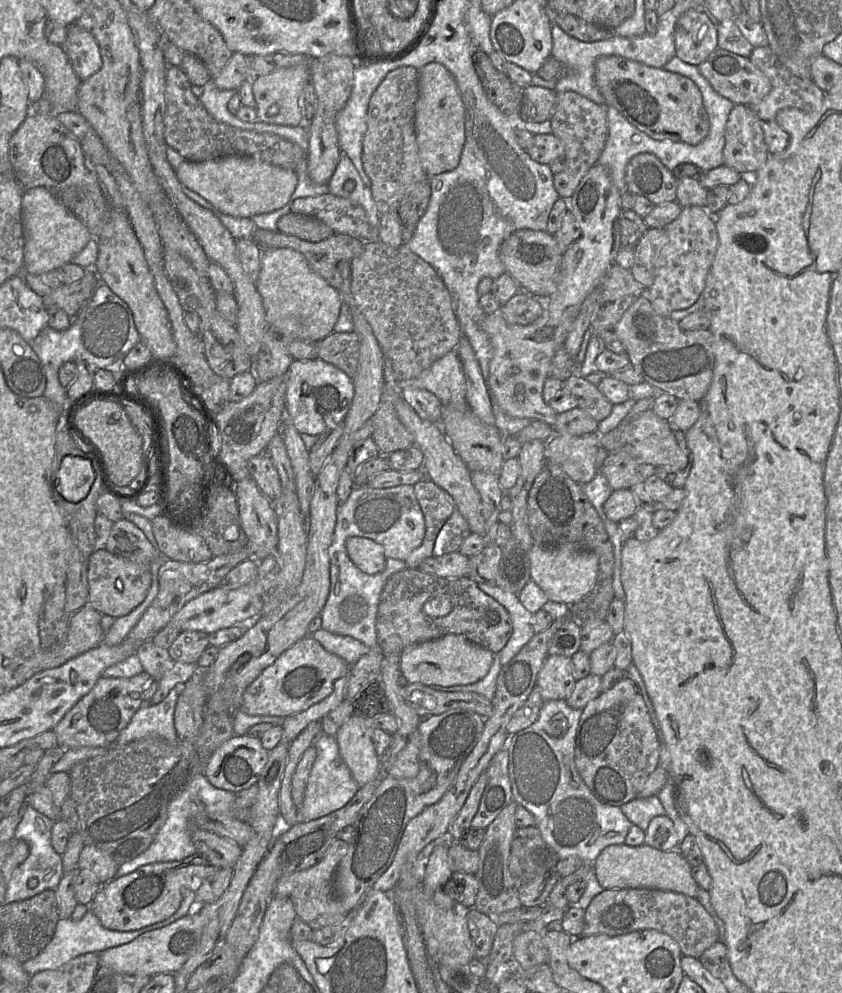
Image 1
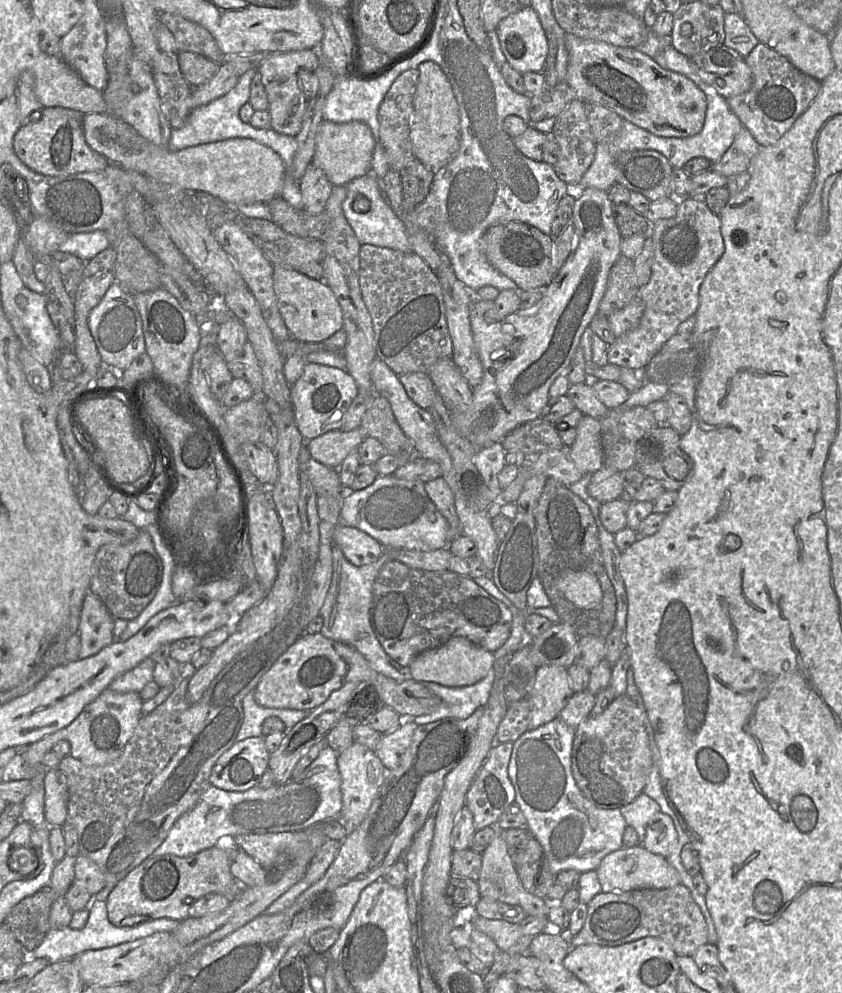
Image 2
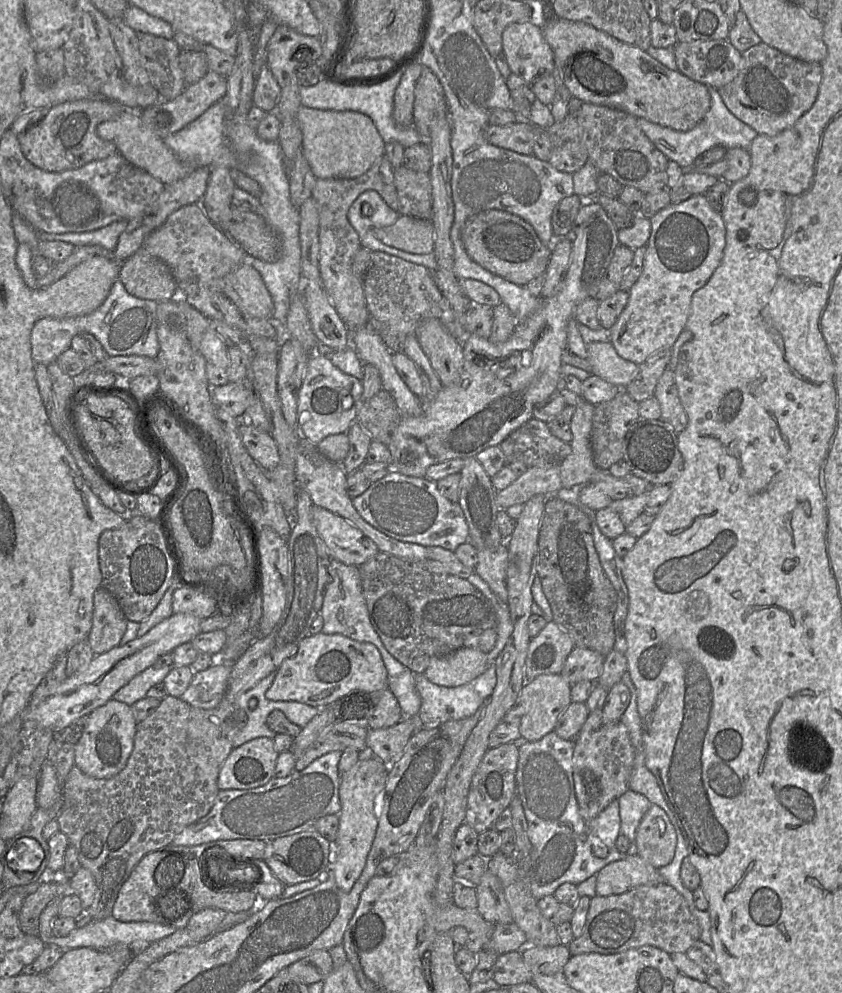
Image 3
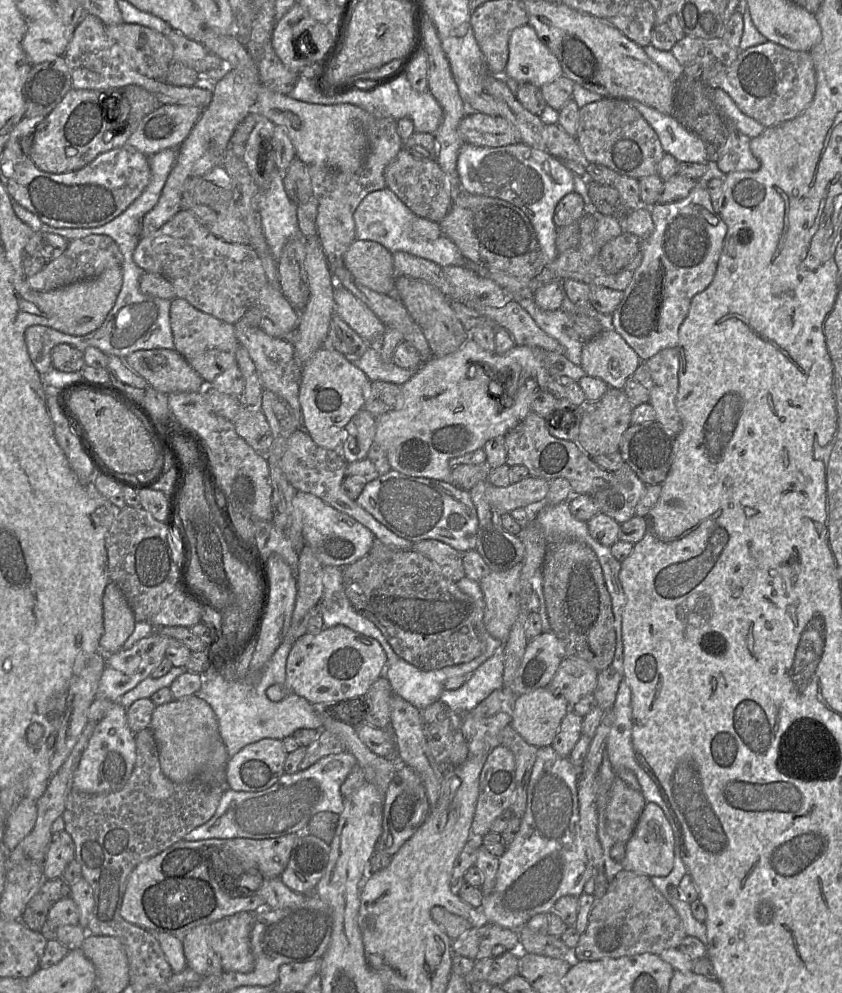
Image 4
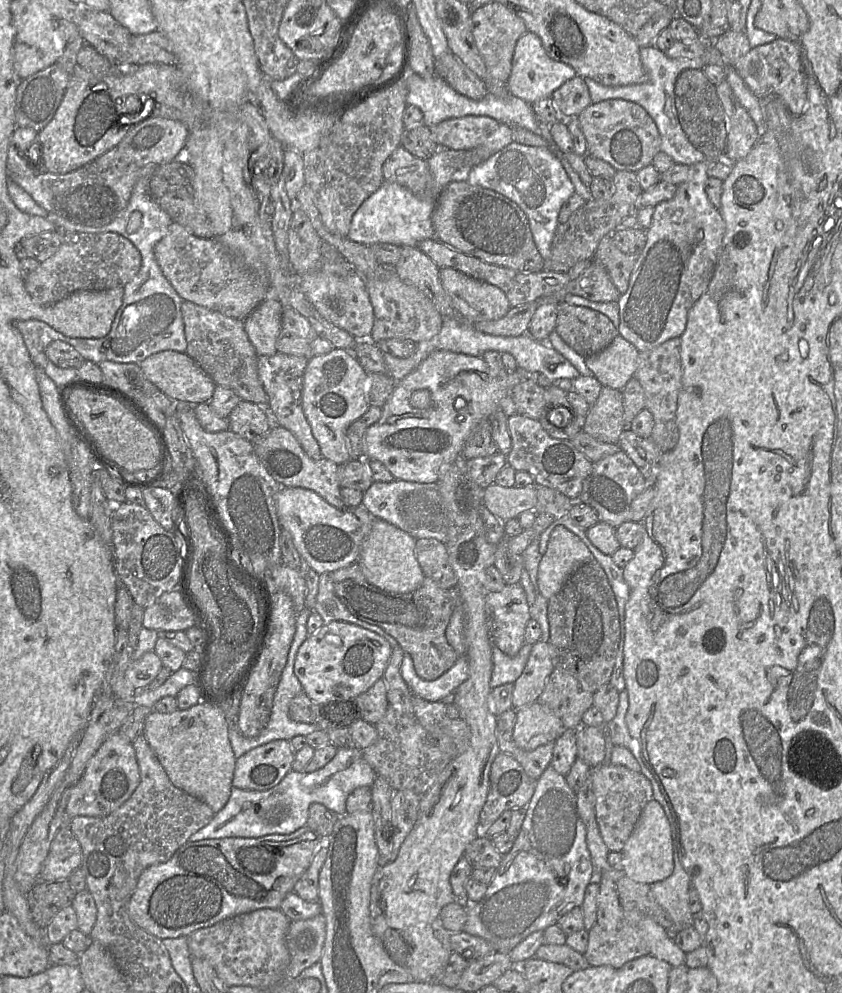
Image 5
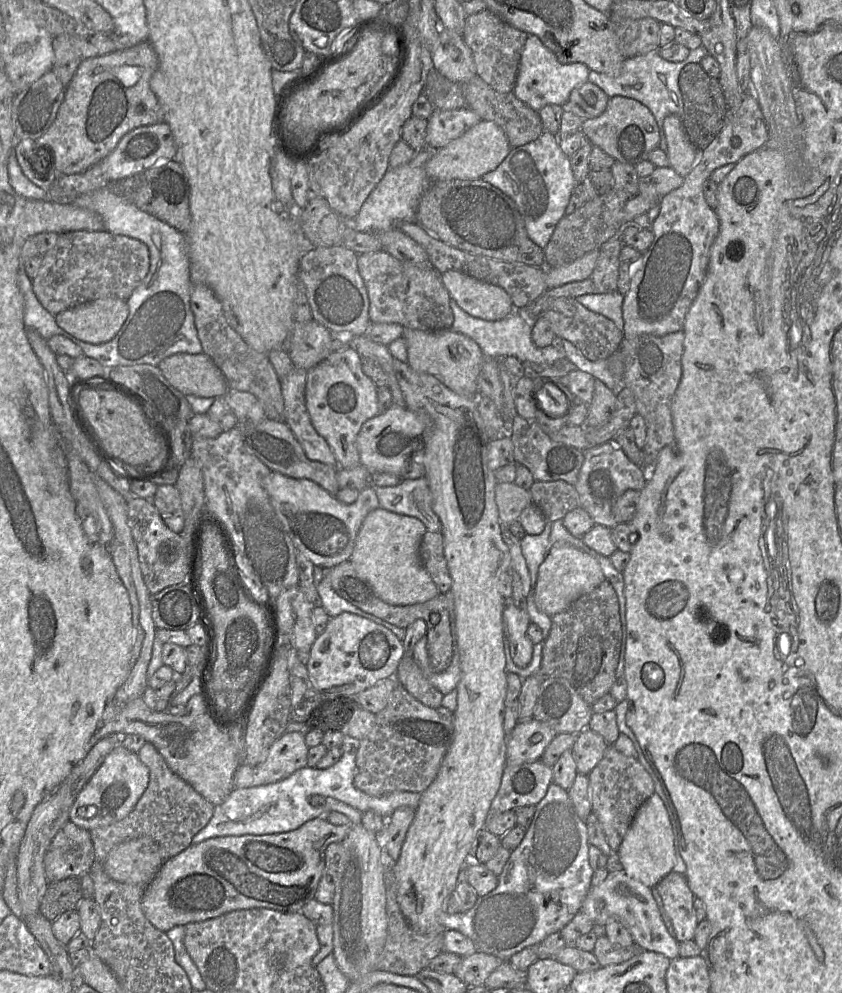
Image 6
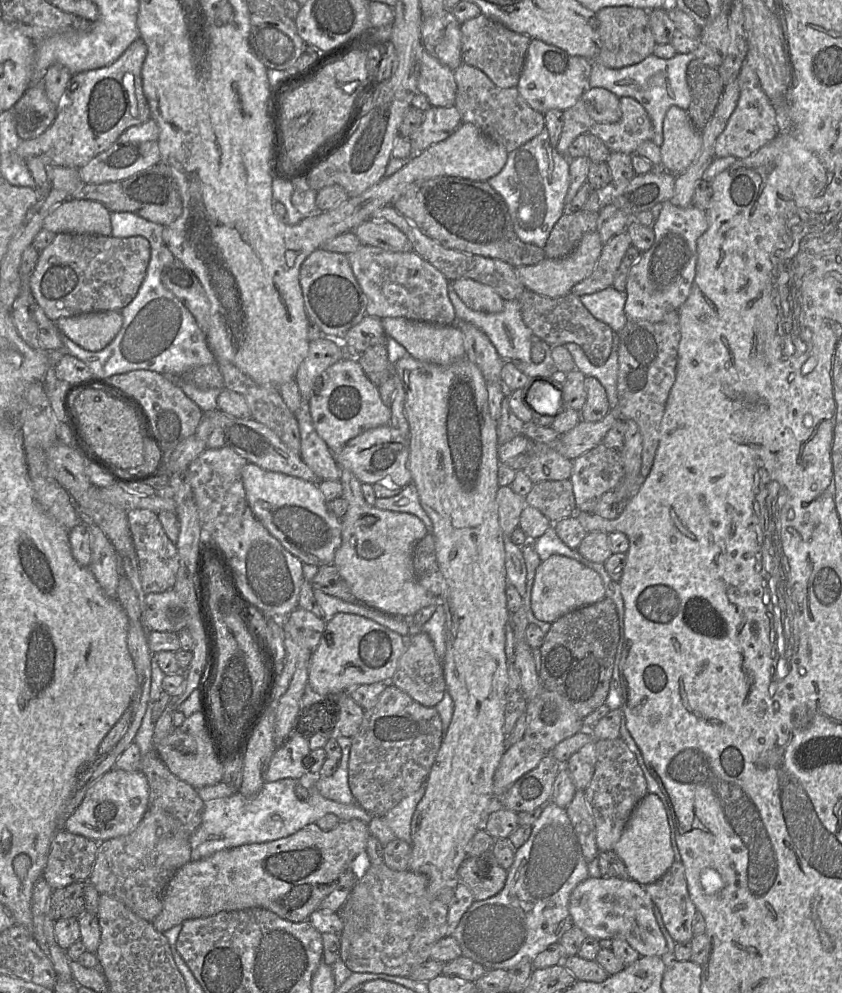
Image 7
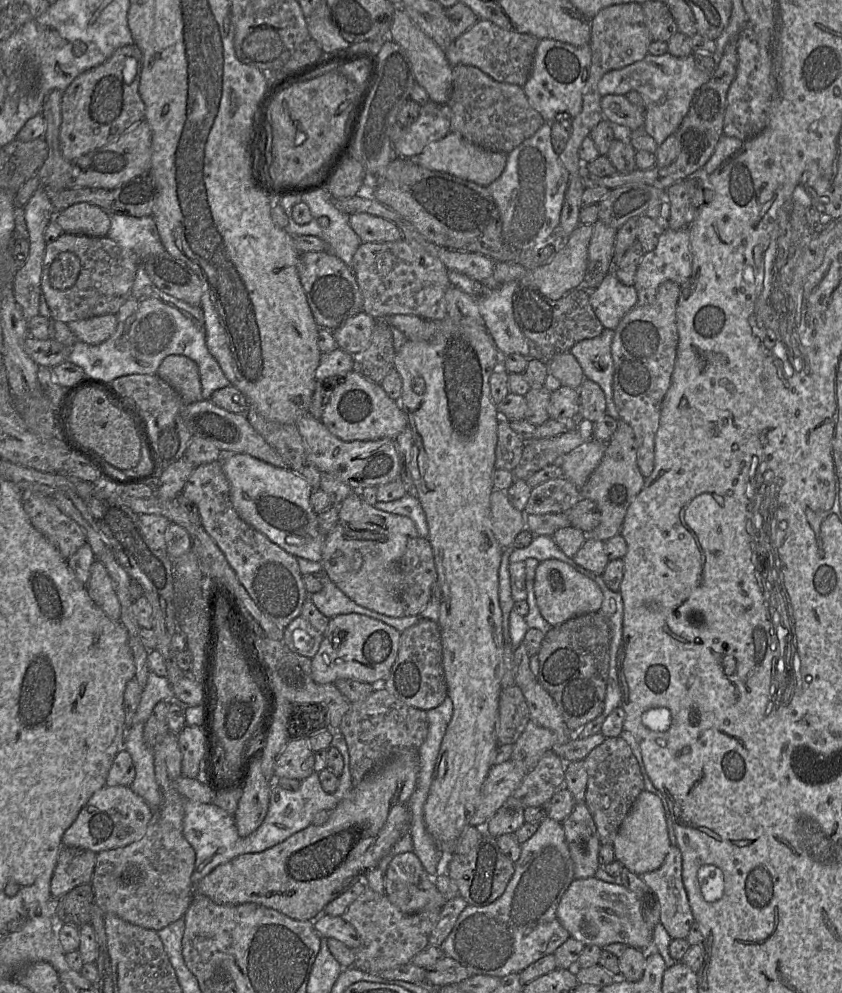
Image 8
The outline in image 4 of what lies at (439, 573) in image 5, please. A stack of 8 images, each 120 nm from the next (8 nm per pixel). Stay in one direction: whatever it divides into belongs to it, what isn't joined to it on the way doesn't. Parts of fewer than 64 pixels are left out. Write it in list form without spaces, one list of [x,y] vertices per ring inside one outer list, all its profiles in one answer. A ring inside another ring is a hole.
[[[434,539],[413,543],[412,550],[429,558],[438,565],[442,574],[453,582],[466,576],[462,562],[463,553]]]

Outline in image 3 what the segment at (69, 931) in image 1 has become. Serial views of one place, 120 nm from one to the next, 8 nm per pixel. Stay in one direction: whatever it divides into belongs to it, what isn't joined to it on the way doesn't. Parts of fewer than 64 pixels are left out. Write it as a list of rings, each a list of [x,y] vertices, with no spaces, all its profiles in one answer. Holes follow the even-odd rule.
[[[109,916],[102,920],[92,920],[82,928],[76,927],[64,937],[52,935],[46,944],[56,944],[63,950],[81,947],[105,950],[116,944],[130,945],[136,940],[151,943],[171,935],[175,931],[176,928],[160,923],[121,922]]]

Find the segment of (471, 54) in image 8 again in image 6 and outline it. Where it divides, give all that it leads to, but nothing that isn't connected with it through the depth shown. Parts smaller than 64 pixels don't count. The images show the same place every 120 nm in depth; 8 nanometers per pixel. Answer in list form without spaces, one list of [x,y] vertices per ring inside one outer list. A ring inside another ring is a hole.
[[[485,9],[467,16],[462,36],[471,50],[477,75],[497,92],[512,92],[522,51],[529,34],[511,26],[490,10]]]

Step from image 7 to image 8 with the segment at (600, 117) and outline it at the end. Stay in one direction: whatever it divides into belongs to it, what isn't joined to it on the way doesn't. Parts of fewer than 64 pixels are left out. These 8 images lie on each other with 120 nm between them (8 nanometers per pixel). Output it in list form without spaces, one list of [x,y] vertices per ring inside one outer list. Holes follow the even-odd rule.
[[[609,94],[601,97],[600,106],[604,119],[630,130],[643,130],[644,109],[629,102],[625,95]]]

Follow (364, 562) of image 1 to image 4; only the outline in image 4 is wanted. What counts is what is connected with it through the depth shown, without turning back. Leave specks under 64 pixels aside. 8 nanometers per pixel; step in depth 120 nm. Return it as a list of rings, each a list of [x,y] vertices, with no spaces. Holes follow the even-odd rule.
[[[298,491],[292,506],[301,515],[302,537],[305,545],[309,546],[315,557],[323,566],[343,568],[365,557],[374,543],[374,535],[361,523],[344,514],[320,498]]]

